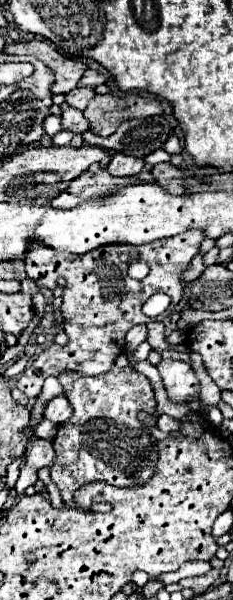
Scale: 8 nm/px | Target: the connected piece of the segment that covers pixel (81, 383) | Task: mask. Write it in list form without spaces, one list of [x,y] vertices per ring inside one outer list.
[[[112,367],[108,373],[96,375],[96,377],[84,377],[80,373],[60,373],[60,383],[64,385],[66,397],[74,409],[74,415],[64,423],[58,425],[58,433],[54,437],[54,449],[56,449],[56,465],[52,465],[50,469],[50,477],[56,483],[56,487],[62,493],[62,499],[66,505],[74,505],[72,503],[72,493],[90,481],[106,481],[110,485],[116,487],[134,487],[134,485],[142,485],[146,483],[152,473],[154,473],[154,465],[156,465],[156,451],[152,447],[152,439],[146,431],[142,431],[144,427],[138,423],[136,413],[140,409],[154,413],[156,409],[156,399],[154,399],[154,391],[150,381],[138,373],[136,369],[128,367]]]

